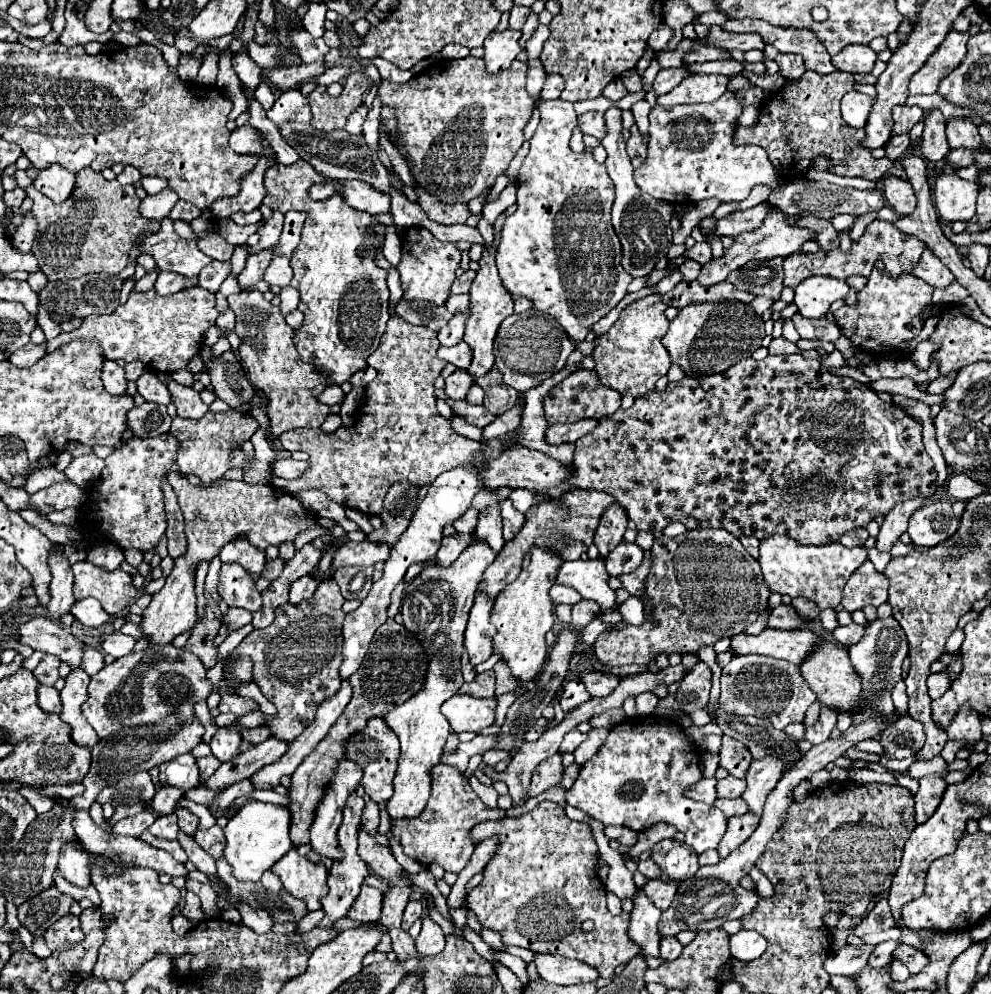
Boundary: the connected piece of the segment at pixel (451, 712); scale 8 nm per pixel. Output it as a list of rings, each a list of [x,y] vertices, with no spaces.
[[[454,694],[442,704],[442,714],[448,718],[454,732],[480,732],[494,722],[496,698],[474,698],[470,694]]]

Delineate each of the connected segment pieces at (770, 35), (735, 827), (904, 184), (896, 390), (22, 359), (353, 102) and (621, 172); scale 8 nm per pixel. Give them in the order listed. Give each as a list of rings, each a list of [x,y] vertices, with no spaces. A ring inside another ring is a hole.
[[[742,18],[742,20],[728,20],[724,24],[724,30],[730,32],[756,32],[764,38],[766,44],[774,46],[780,52],[792,52],[800,54],[804,58],[804,64],[808,70],[814,70],[818,74],[830,74],[834,72],[834,64],[830,60],[830,54],[826,54],[826,48],[810,30],[800,28],[782,28],[774,26],[762,20],[754,18]]]
[[[756,814],[728,818],[728,830],[718,844],[720,858],[726,858],[734,848],[738,848],[742,842],[746,842],[758,828],[758,822],[760,822],[760,816],[756,816]]]
[[[888,176],[884,180],[884,198],[890,204],[890,208],[900,216],[912,214],[916,210],[916,194],[908,180]]]
[[[882,378],[882,380],[874,380],[868,384],[870,388],[874,388],[874,392],[888,392],[888,394],[902,394],[902,396],[908,396],[908,398],[916,398],[916,400],[922,400],[924,404],[932,406],[932,404],[941,404],[944,396],[928,394],[928,392],[922,392],[918,388],[918,384],[910,378]]]
[[[30,342],[30,344],[26,344],[26,348],[16,350],[16,352],[8,358],[8,362],[14,364],[14,366],[18,366],[18,368],[28,368],[28,366],[36,364],[36,362],[44,356],[44,352],[46,352],[46,346],[44,346],[44,344],[42,344],[42,346],[34,346],[34,344]]]
[[[352,72],[344,80],[344,88],[340,96],[330,96],[326,86],[316,86],[308,96],[312,106],[312,126],[322,132],[332,132],[336,128],[344,128],[350,114],[362,104],[364,92],[372,86],[370,78],[362,72]]]
[[[616,104],[610,106],[604,112],[606,118],[606,136],[602,138],[602,146],[608,152],[606,158],[606,168],[608,174],[616,186],[616,200],[612,206],[612,224],[614,230],[622,242],[622,266],[634,276],[644,276],[648,272],[654,270],[654,264],[658,262],[658,258],[666,256],[668,248],[672,246],[672,230],[670,230],[670,220],[674,214],[674,204],[670,202],[660,202],[656,198],[652,198],[650,194],[640,194],[640,188],[636,186],[634,178],[632,178],[632,164],[630,158],[624,150],[624,138],[622,138],[622,108],[618,108]]]

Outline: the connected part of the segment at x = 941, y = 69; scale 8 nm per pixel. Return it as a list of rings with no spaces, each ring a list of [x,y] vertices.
[[[948,32],[942,46],[938,46],[938,50],[910,78],[910,94],[934,94],[938,90],[938,82],[964,58],[968,38],[968,32]]]

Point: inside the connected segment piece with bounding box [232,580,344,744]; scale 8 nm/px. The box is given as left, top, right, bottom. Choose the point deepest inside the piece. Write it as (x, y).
(295, 660)

